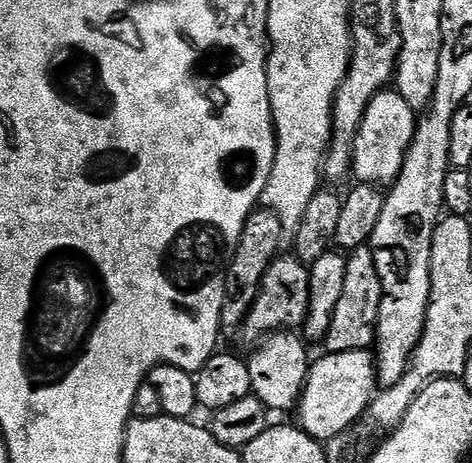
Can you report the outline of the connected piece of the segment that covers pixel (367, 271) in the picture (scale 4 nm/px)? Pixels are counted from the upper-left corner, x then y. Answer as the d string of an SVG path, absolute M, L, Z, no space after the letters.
M371 247L355 248L348 256L342 298L334 310L334 319L330 321L330 330L322 341L323 347L328 352L353 352L354 350L371 349L376 342L376 323L383 297L382 282L378 278L378 270Z

